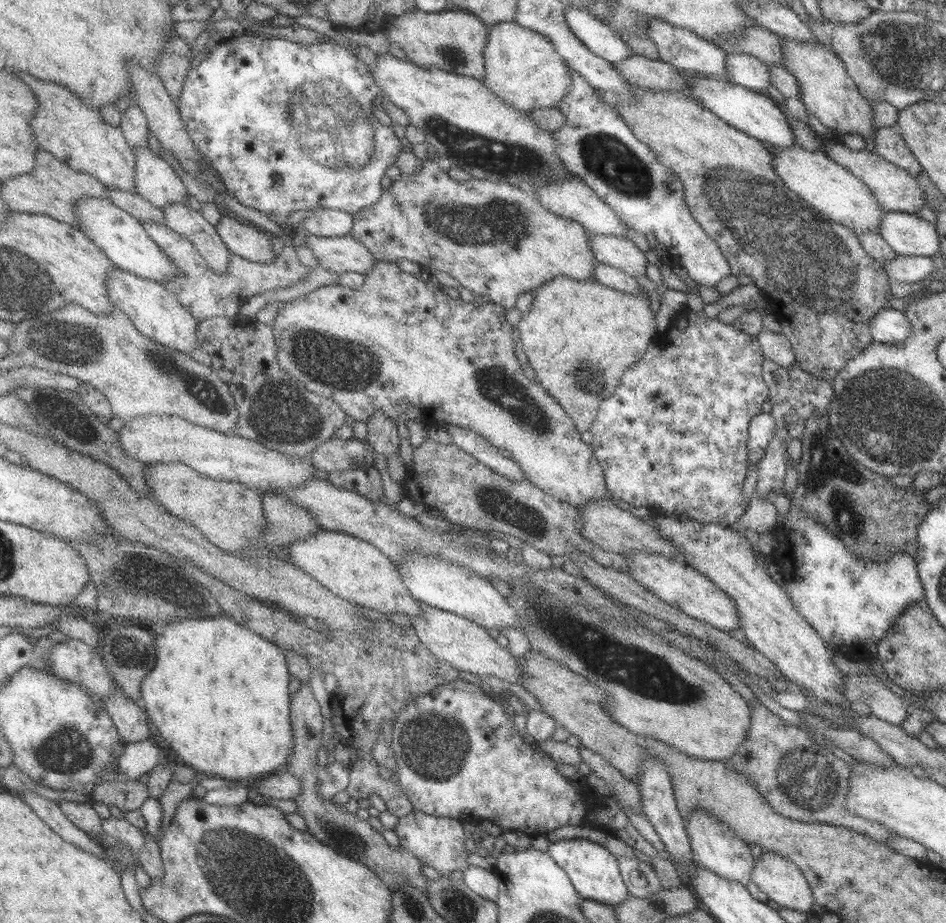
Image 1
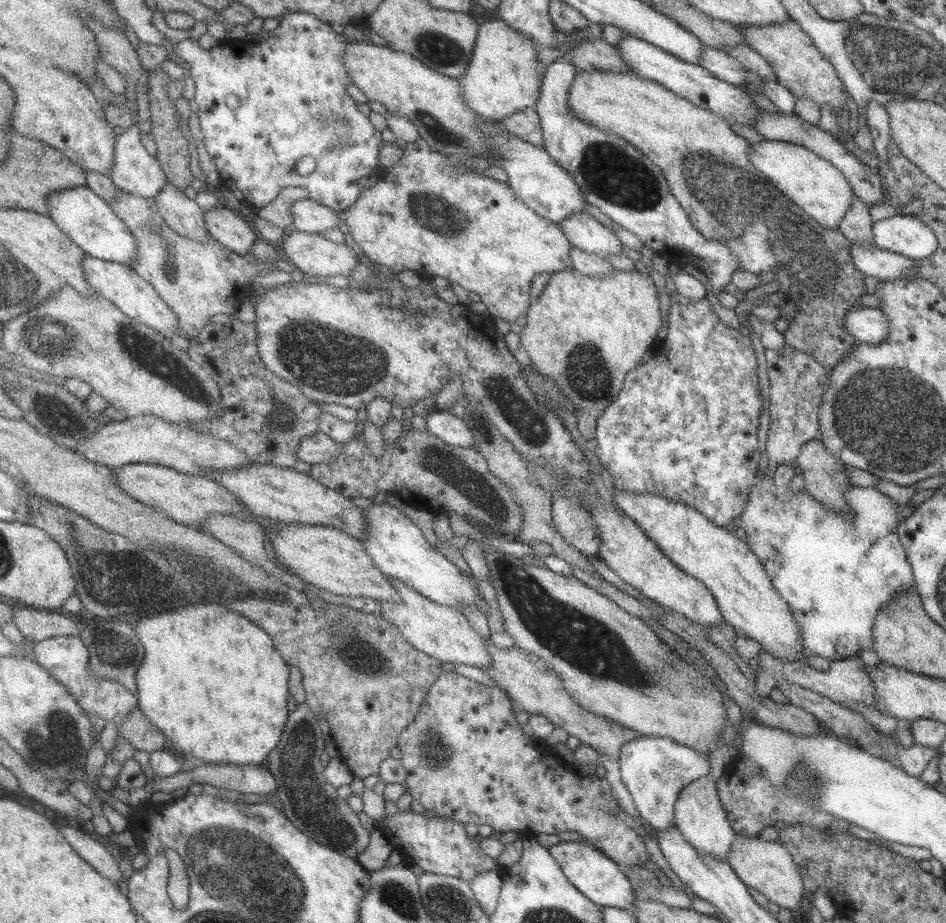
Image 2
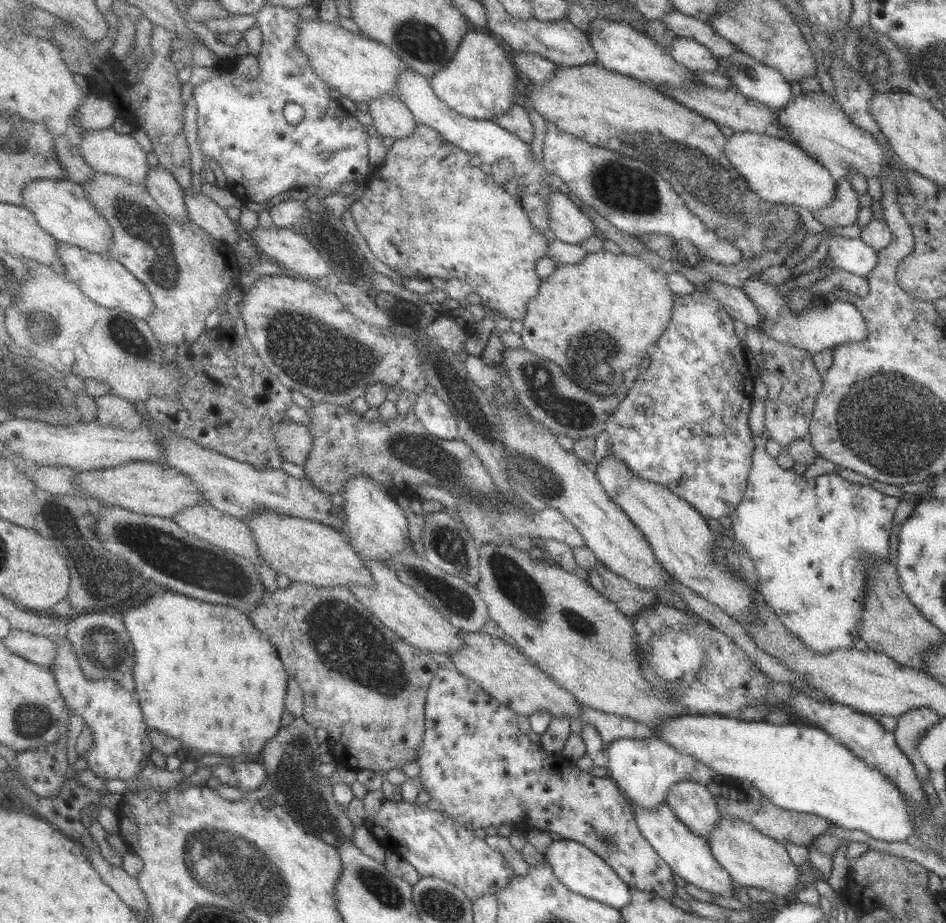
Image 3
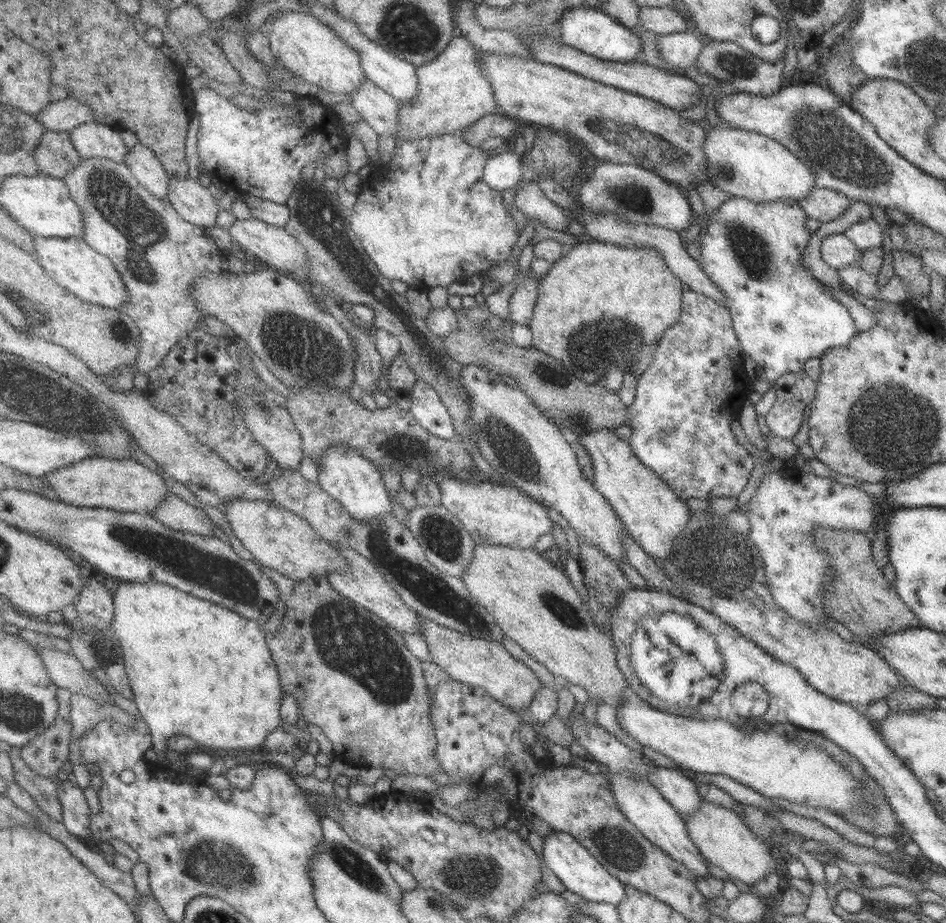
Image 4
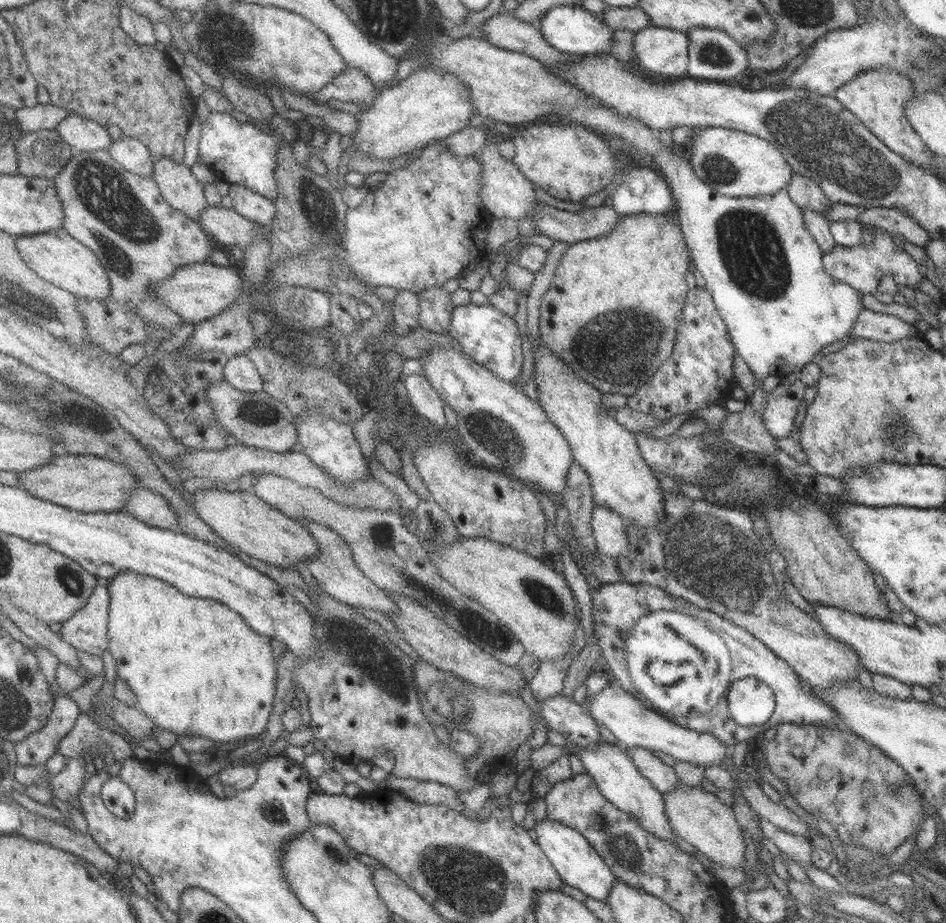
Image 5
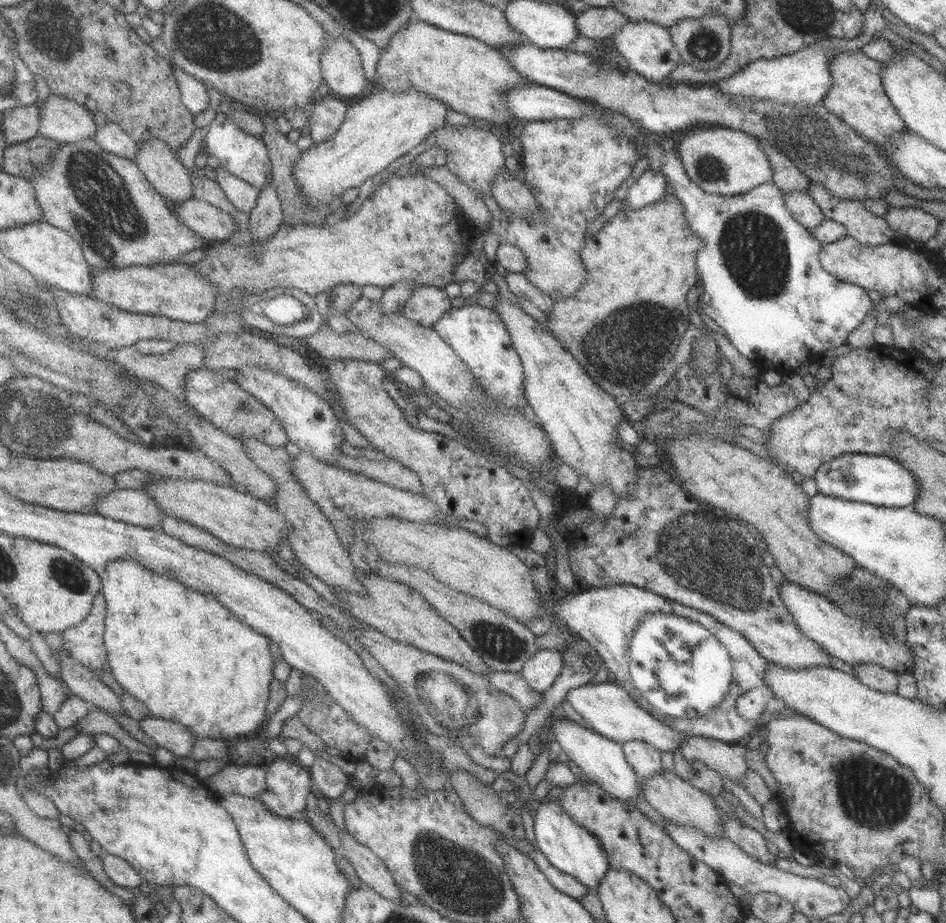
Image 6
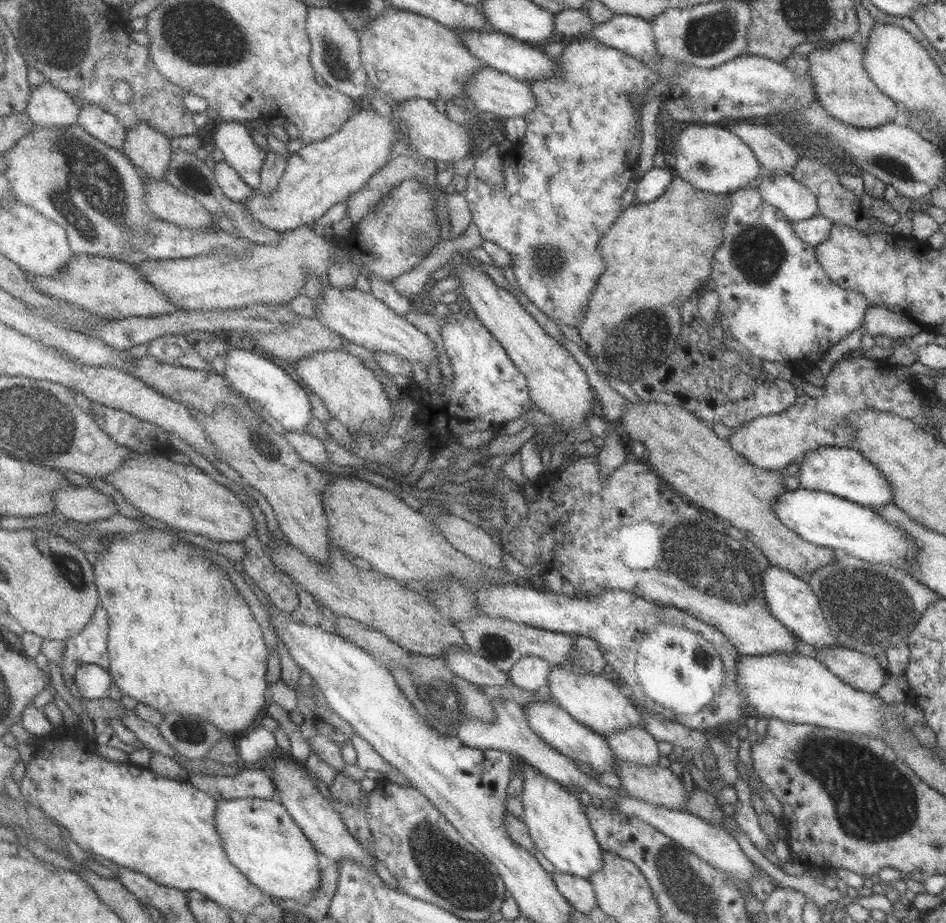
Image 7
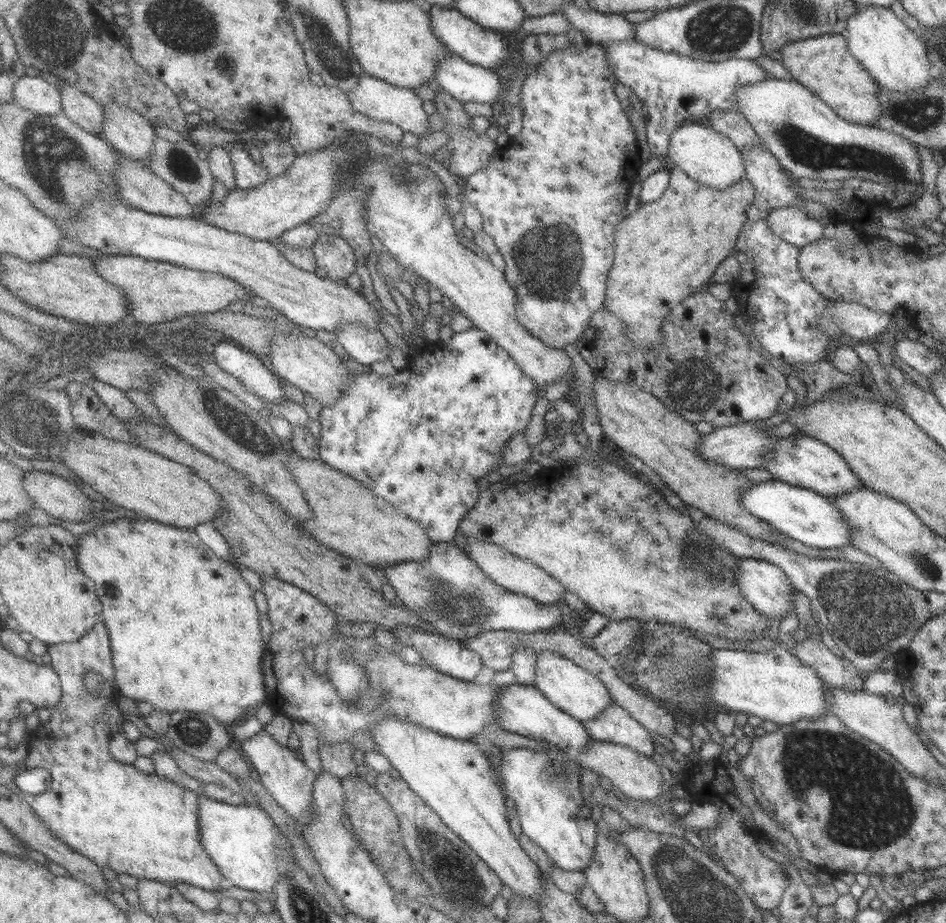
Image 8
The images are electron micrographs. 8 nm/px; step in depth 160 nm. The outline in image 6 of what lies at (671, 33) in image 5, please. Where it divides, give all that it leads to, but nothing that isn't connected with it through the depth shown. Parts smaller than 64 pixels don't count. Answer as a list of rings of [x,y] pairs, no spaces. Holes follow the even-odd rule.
[[[626,21],[619,31],[609,38],[611,47],[628,62],[629,68],[643,76],[648,82],[661,84],[682,61],[667,28],[650,21]]]

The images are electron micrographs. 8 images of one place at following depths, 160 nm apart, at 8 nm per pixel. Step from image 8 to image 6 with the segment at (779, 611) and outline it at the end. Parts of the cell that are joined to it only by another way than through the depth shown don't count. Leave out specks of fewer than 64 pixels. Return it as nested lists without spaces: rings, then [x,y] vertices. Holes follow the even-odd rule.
[[[788,579],[782,581],[781,585],[778,584],[778,587],[782,602],[785,604],[787,611],[791,612],[798,628],[810,640],[819,644],[829,656],[834,656],[834,658],[851,665],[858,663],[879,664],[898,674],[906,671],[911,672],[913,667],[911,648],[906,643],[902,644],[895,641],[888,630],[880,630],[873,624],[863,622],[857,616],[845,614],[826,596],[808,590],[802,585],[791,583]]]

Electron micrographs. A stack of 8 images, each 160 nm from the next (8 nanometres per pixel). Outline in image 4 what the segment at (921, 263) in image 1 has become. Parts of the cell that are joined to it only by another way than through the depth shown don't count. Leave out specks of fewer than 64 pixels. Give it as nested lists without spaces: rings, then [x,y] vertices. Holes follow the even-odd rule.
[[[844,233],[829,234],[820,248],[824,262],[836,270],[857,261],[862,252]]]

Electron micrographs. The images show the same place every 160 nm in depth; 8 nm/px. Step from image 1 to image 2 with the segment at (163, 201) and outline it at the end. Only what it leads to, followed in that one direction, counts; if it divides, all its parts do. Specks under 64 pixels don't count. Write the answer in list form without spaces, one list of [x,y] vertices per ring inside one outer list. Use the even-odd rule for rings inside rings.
[[[138,123],[118,137],[117,164],[110,175],[122,191],[146,198],[157,197],[170,183],[161,160],[144,146]]]

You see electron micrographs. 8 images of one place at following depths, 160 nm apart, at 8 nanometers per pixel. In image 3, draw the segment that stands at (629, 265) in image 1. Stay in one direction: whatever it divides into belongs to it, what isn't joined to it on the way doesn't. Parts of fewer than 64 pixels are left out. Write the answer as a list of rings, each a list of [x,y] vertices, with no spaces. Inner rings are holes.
[[[554,191],[547,198],[551,236],[568,244],[580,245],[595,234],[595,224],[566,193]]]

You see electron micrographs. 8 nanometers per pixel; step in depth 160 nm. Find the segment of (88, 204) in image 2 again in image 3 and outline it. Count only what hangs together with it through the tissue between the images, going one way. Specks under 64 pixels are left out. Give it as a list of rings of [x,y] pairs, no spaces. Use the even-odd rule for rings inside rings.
[[[38,179],[25,188],[25,205],[39,218],[42,226],[61,242],[97,253],[108,252],[113,247],[114,227],[82,183],[68,179]]]

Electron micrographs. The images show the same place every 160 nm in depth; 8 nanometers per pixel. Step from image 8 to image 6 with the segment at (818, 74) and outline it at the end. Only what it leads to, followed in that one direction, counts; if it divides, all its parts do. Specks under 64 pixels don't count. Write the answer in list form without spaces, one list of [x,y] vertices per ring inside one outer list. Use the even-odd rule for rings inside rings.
[[[859,49],[836,53],[829,60],[832,85],[822,102],[825,109],[841,118],[844,124],[851,126],[866,139],[882,146],[889,143],[897,134],[907,130],[896,107],[892,106],[890,99],[884,93],[881,81],[881,70],[885,69],[884,65],[885,63],[866,56]]]

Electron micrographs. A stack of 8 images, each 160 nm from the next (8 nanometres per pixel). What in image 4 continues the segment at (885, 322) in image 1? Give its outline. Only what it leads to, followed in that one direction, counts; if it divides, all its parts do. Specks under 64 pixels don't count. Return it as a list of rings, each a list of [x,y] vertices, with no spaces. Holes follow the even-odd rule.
[[[731,197],[725,200],[718,208],[711,210],[706,219],[706,230],[701,232],[697,238],[698,248],[700,248],[700,258],[697,260],[698,264],[702,270],[705,270],[712,283],[718,285],[718,289],[722,290],[722,295],[726,297],[725,306],[728,307],[728,311],[730,311],[730,315],[732,316],[732,329],[734,329],[734,333],[738,337],[743,355],[750,356],[757,365],[757,380],[763,378],[763,380],[774,383],[783,374],[803,371],[804,364],[809,359],[820,359],[822,354],[825,354],[830,348],[846,347],[848,342],[850,342],[850,338],[858,334],[858,329],[856,329],[854,320],[848,310],[846,310],[846,307],[838,302],[832,294],[828,294],[821,281],[814,275],[811,275],[811,272],[805,269],[803,265],[803,254],[805,254],[806,247],[813,235],[806,228],[807,218],[807,214],[794,199],[757,203],[742,197]]]

